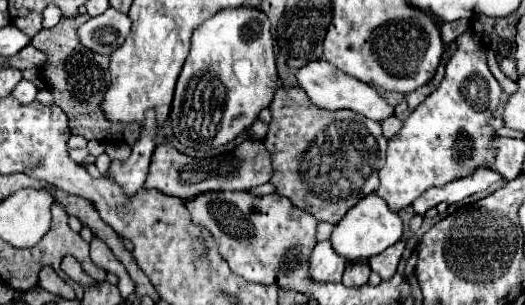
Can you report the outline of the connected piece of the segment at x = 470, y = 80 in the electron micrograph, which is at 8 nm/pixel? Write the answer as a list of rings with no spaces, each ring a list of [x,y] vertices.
[[[468,31],[458,35],[444,81],[410,113],[400,133],[388,141],[388,157],[380,171],[380,187],[376,193],[392,211],[408,207],[430,187],[440,187],[476,169],[490,167],[494,153],[488,145],[494,137],[494,129],[486,123],[496,111],[500,95],[502,89],[486,65],[486,49],[478,33]]]

